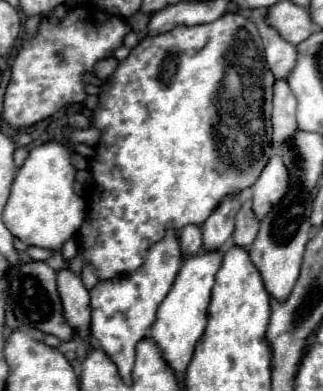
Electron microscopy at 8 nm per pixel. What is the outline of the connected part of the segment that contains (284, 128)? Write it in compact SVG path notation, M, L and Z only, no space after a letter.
M275 80L275 96L273 96L273 144L283 146L291 134L295 134L295 96L291 94L285 80Z

